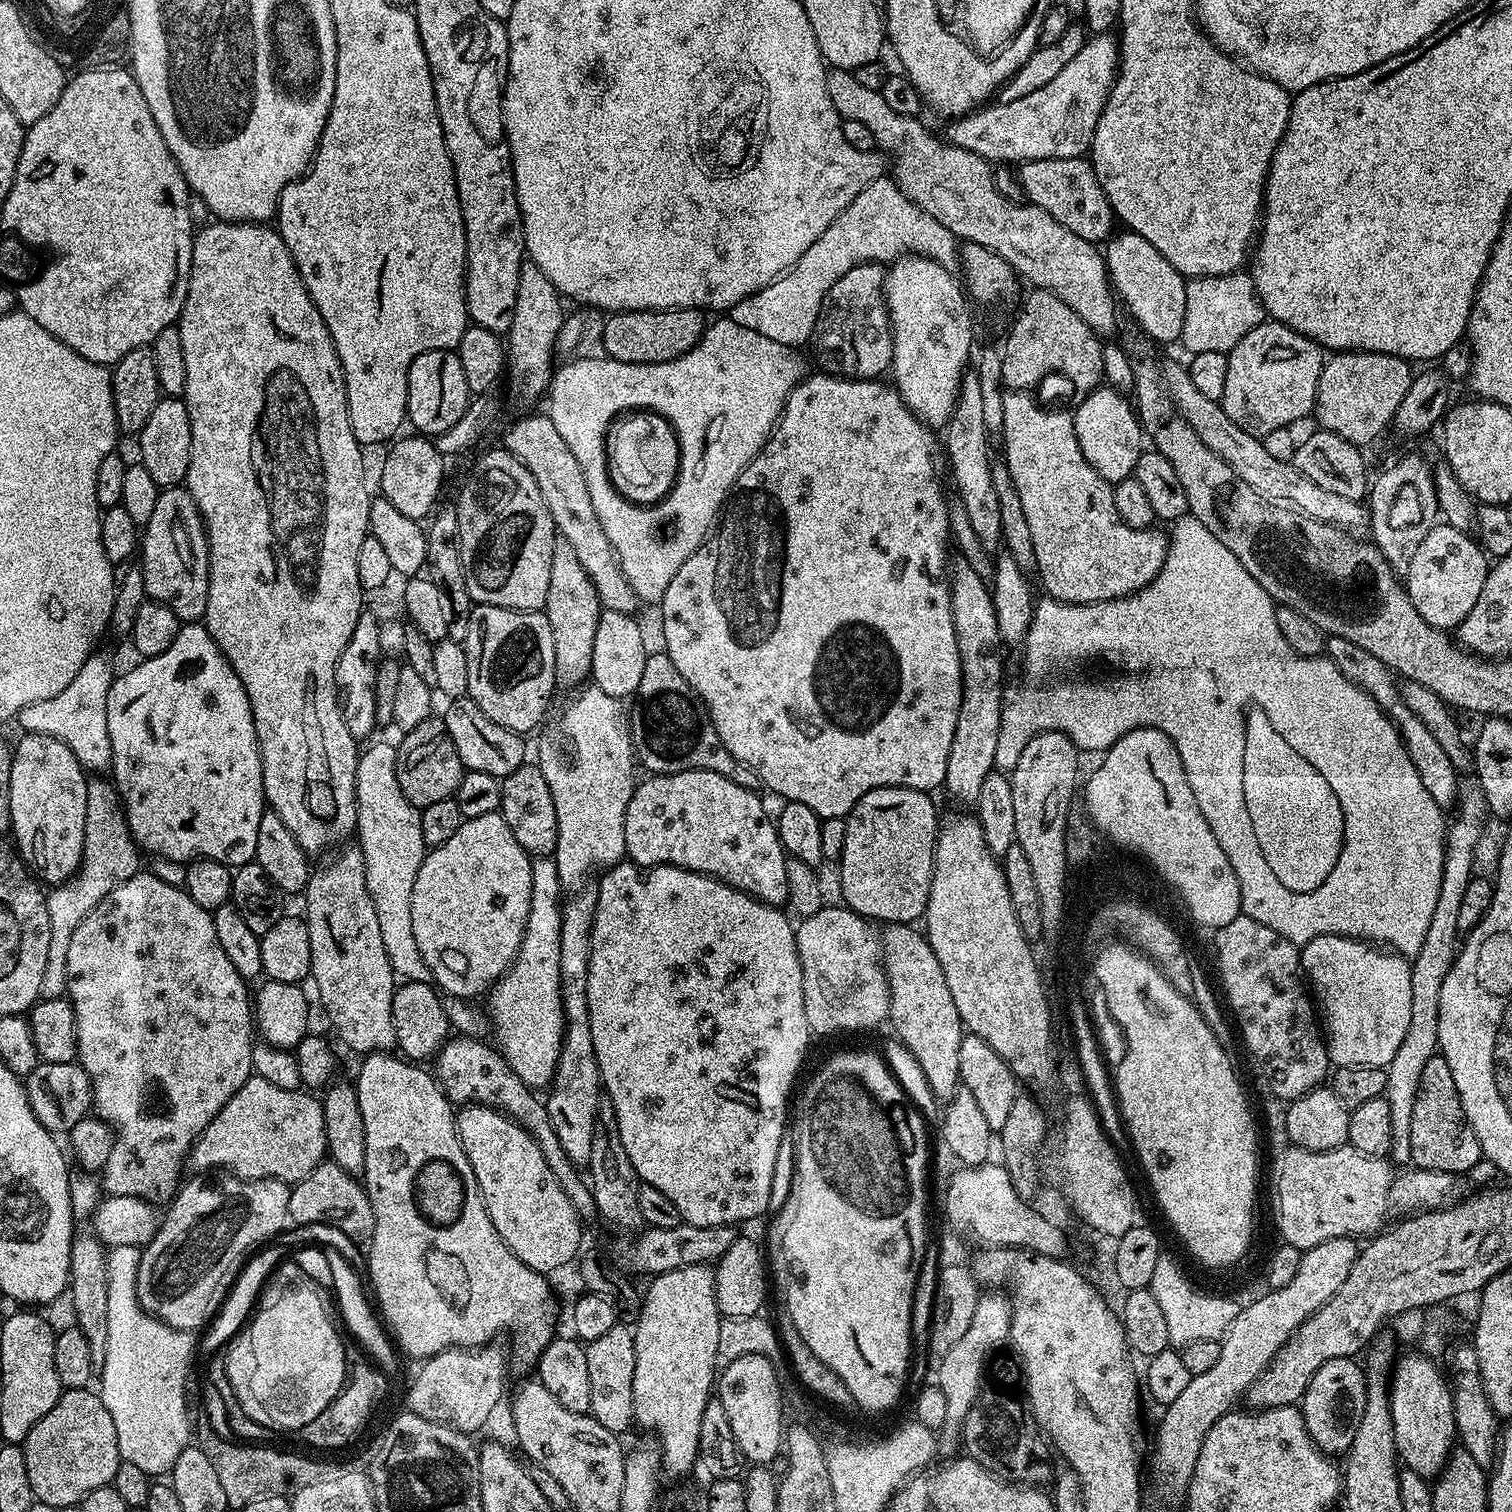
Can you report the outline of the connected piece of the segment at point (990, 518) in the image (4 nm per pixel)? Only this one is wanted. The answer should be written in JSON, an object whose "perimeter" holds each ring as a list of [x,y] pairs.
{"perimeter":[[[974,370],[965,371],[960,378],[960,393],[956,399],[954,414],[948,420],[944,434],[948,460],[952,463],[952,478],[956,482],[957,490],[960,491],[960,500],[964,503],[963,515],[970,522],[970,526],[974,526],[974,534],[978,536],[984,548],[1000,548],[1004,534],[1002,514],[998,506],[998,494],[994,494],[993,461],[988,460],[990,433],[984,419],[978,374]]]}

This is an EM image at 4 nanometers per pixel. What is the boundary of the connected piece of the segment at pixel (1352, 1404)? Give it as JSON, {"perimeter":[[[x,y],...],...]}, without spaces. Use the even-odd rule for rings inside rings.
{"perimeter":[[[1351,1356],[1346,1358],[1330,1358],[1310,1378],[1303,1397],[1298,1405],[1304,1415],[1306,1430],[1318,1448],[1329,1454],[1347,1453],[1354,1442],[1354,1434],[1360,1425],[1362,1410],[1366,1406],[1366,1390],[1364,1389],[1364,1368],[1356,1365]]]}

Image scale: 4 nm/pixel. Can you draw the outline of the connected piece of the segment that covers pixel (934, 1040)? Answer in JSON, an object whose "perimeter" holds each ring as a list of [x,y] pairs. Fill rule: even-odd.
{"perimeter":[[[890,924],[883,929],[882,959],[890,990],[888,1020],[897,1038],[916,1059],[929,1090],[941,1102],[947,1102],[954,1098],[957,1088],[961,1087],[958,1046],[966,1029],[960,1022],[954,998],[950,998],[946,974],[942,974],[942,966],[928,944],[927,935],[923,931],[915,932],[914,929],[907,924]]]}

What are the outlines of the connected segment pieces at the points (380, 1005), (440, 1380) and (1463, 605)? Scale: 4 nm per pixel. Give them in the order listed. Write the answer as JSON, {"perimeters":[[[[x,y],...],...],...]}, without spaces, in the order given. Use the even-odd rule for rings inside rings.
{"perimeters":[[[[340,846],[335,849],[333,858],[329,864],[324,864],[320,869],[313,871],[308,878],[308,886],[303,893],[302,899],[308,903],[308,916],[306,923],[310,934],[310,954],[312,955],[311,979],[316,979],[316,992],[320,995],[320,1004],[324,1007],[324,1012],[328,1015],[328,1020],[332,1023],[334,1031],[340,1035],[340,1040],[348,1048],[353,1048],[359,1054],[371,1054],[377,1050],[392,1050],[396,1048],[396,1031],[394,1030],[394,1018],[392,1017],[392,993],[398,987],[397,977],[390,966],[390,958],[386,958],[386,946],[382,946],[382,929],[378,927],[378,913],[374,910],[374,898],[370,898],[370,890],[366,890],[366,866],[364,865],[364,855],[359,846]]],[[[496,1347],[448,1348],[429,1357],[408,1390],[407,1409],[428,1421],[436,1420],[439,1424],[475,1435],[493,1414],[506,1384],[508,1356],[505,1349],[503,1352]]],[[[1443,522],[1437,523],[1426,538],[1422,538],[1418,550],[1414,550],[1414,558],[1410,558],[1406,573],[1408,597],[1414,604],[1414,610],[1418,610],[1430,626],[1441,630],[1459,629],[1466,614],[1474,610],[1478,594],[1482,594],[1489,567],[1489,557],[1467,531]]]]}

